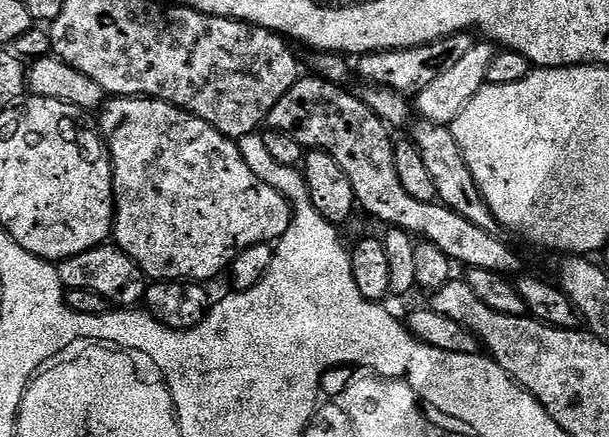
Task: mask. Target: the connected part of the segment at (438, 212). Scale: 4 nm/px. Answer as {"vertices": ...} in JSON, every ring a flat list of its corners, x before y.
{"vertices":[[301,77,288,94,272,108,265,125,271,131,286,133,295,138,296,142,300,142,303,149,326,152,334,158,344,174,348,175,352,190,358,199,357,207,361,211,363,208,368,215,375,216,382,223,382,226,403,228,411,236,423,238,427,243,434,244,440,250,444,250,446,257,455,265,466,264,467,269,492,270,503,274,521,273,523,271,522,260,518,257,517,250,512,245,505,244,501,235,493,236,488,234,488,230,480,230,480,226,468,222,468,218,460,218,460,214,448,210,440,203,416,202,416,198,411,198,404,191,404,185,401,184,400,178,396,174,396,158,394,157,396,140,395,137,390,137,392,135,391,129,361,98,355,93,352,95,346,92,346,90,345,87,328,83,321,77]]}

